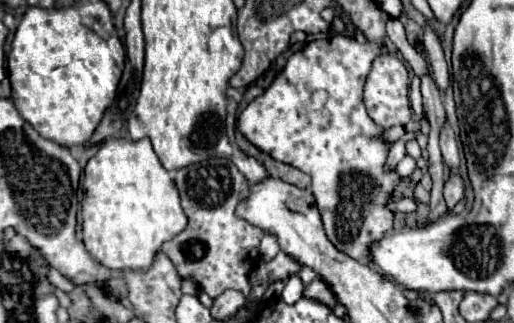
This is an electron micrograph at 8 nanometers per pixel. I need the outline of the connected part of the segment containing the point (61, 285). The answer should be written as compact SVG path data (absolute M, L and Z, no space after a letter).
M50 269L50 275L48 275L48 277L50 277L50 281L52 281L58 289L62 289L62 291L66 291L66 293L70 293L70 291L74 289L74 285L72 285L66 277L62 277L56 269Z

